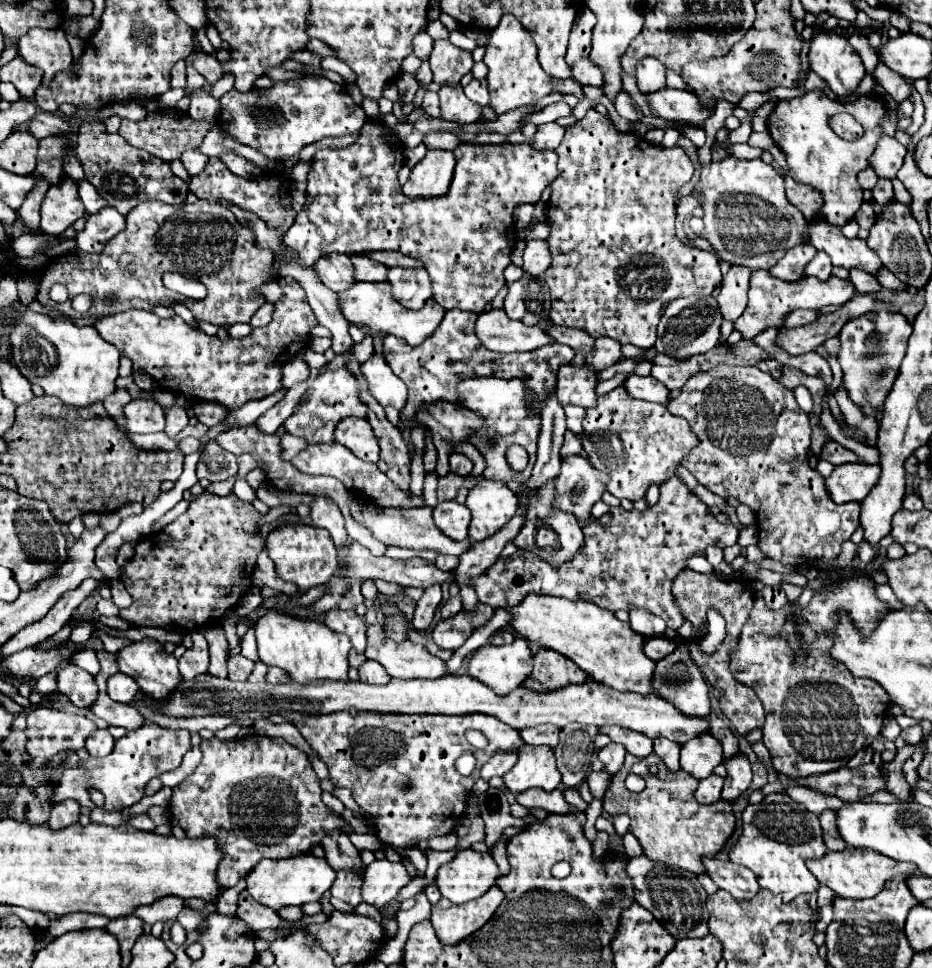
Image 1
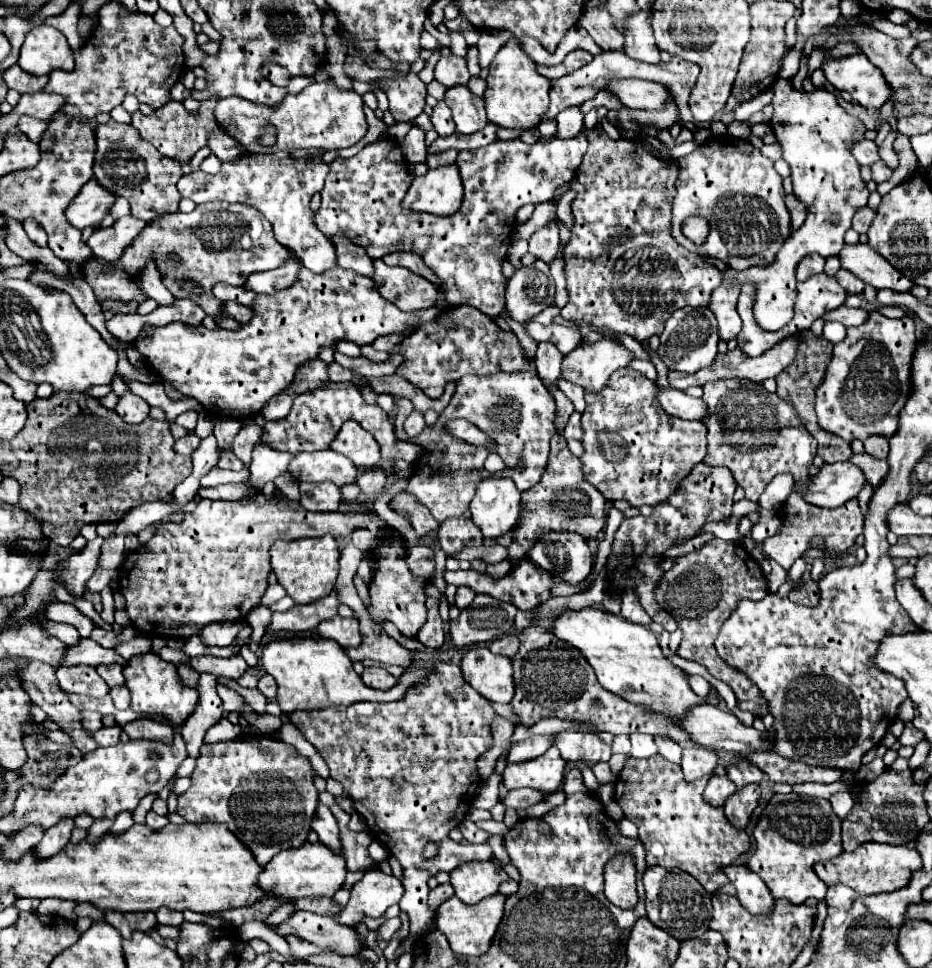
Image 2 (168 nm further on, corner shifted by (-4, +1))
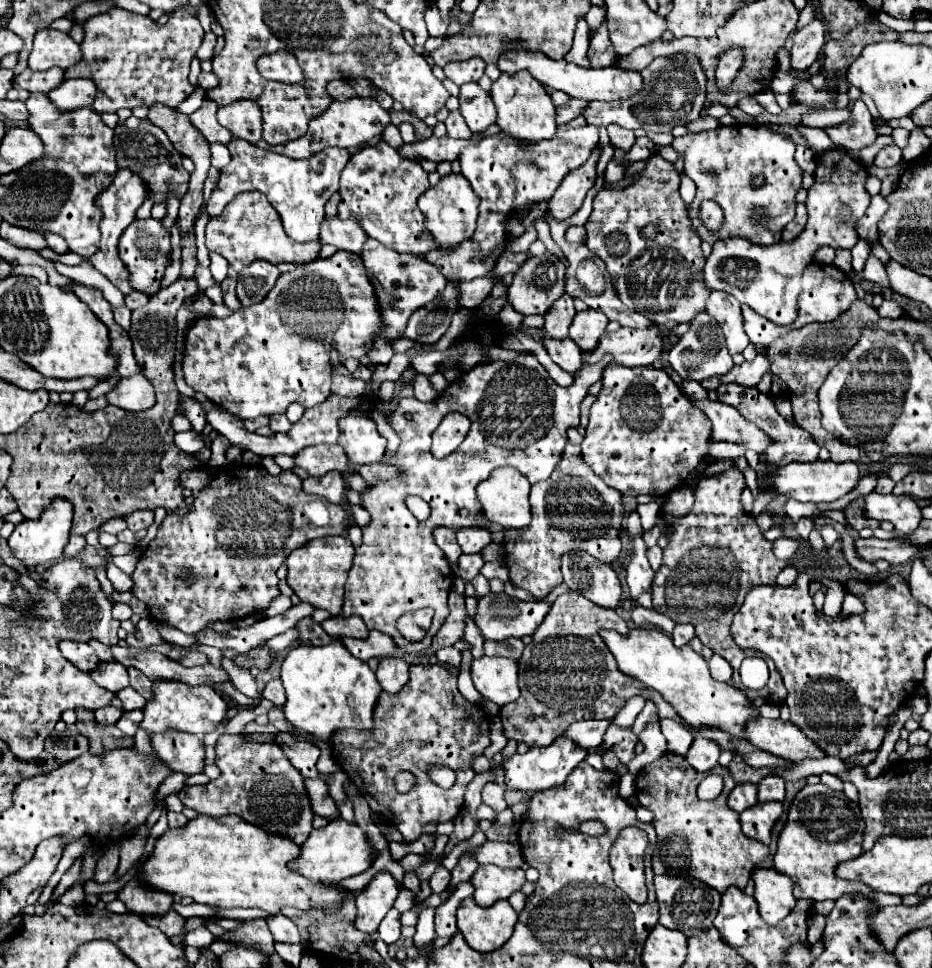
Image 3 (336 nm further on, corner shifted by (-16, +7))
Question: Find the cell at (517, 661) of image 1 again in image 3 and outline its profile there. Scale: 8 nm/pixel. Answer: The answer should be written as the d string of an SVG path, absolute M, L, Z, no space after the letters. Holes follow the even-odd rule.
M482 656L472 662L470 672L476 690L498 706L520 698L518 664L514 660L502 656Z

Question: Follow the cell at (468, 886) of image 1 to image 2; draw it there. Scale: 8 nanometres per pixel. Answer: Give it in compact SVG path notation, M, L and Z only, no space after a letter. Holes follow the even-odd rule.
M466 862L450 872L450 882L456 896L464 904L478 904L480 900L498 892L498 886L508 880L508 874L494 862Z

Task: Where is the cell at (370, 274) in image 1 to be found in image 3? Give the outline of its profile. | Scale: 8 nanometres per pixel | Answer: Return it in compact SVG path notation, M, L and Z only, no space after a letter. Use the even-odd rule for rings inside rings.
M326 218L324 228L320 228L320 240L338 250L348 250L348 252L360 254L368 236L364 234L364 230L360 228L360 224L356 220Z

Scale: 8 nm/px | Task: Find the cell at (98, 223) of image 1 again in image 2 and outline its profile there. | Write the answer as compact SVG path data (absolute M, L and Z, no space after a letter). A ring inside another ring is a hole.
M124 216L120 218L112 228L98 228L88 238L88 246L92 248L94 256L104 258L106 262L116 262L120 254L124 252L124 246L132 244L132 240L144 230L146 222L140 222L138 218Z

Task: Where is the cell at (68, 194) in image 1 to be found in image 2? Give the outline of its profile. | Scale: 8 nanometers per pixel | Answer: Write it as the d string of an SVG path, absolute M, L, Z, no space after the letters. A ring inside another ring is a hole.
M90 180L82 192L72 200L72 204L66 210L66 218L76 228L100 228L106 214L110 214L110 208L114 206L116 196L108 192L108 188L98 186L96 180Z

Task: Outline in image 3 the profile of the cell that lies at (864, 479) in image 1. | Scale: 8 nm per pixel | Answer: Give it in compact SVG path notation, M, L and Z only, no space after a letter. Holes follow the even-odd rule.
M810 462L810 464L788 464L784 468L780 468L780 472L772 472L772 484L766 486L766 492L758 494L758 498L754 500L754 514L764 512L766 504L774 498L774 494L770 492L770 488L774 488L778 494L784 494L788 498L800 500L800 502L834 502L840 500L842 496L846 496L848 492L852 492L856 488L856 484L860 482L860 466L856 462Z

